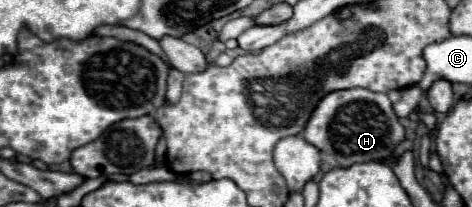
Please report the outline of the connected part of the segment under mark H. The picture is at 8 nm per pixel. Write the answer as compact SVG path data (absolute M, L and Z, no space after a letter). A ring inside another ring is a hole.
M354 88L338 90L328 94L318 102L318 110L310 116L302 138L316 146L324 156L328 156L336 168L350 168L358 162L384 162L388 160L396 146L404 142L406 130L396 116L392 102L386 94Z

